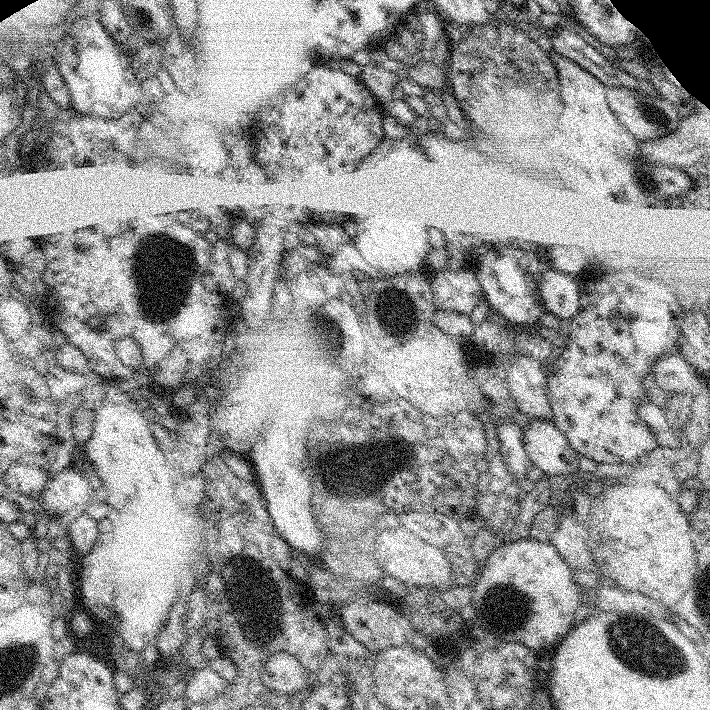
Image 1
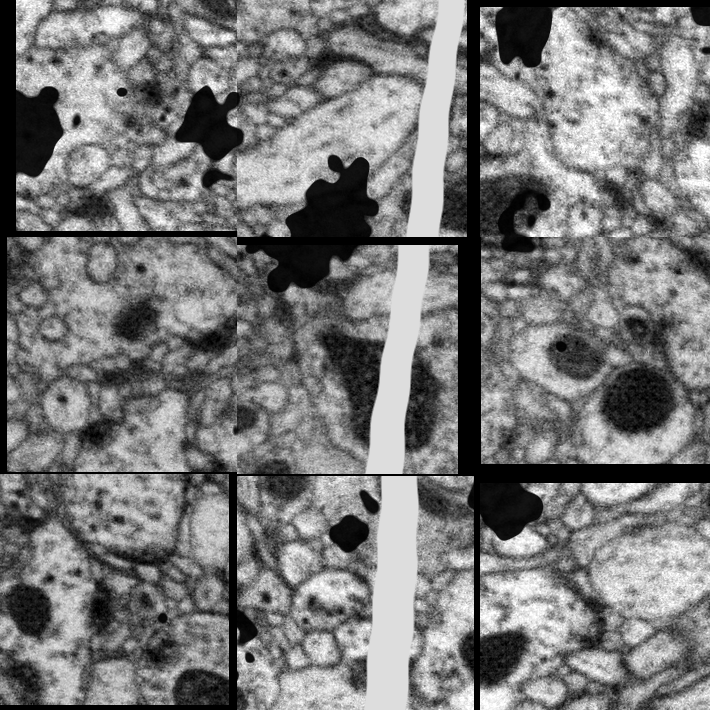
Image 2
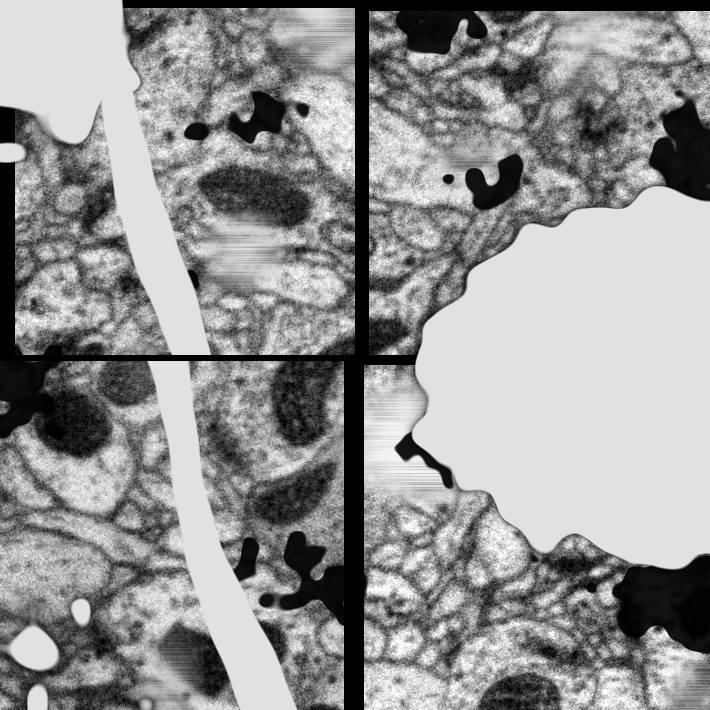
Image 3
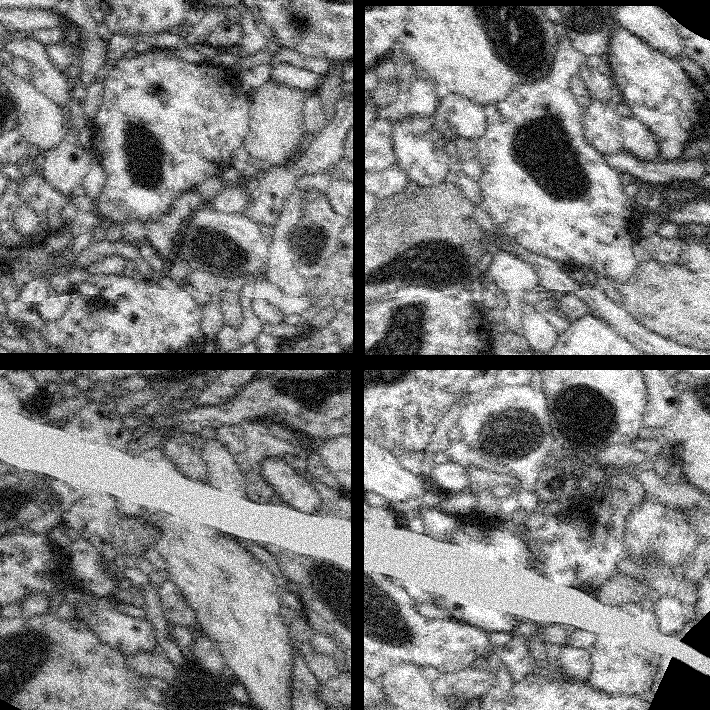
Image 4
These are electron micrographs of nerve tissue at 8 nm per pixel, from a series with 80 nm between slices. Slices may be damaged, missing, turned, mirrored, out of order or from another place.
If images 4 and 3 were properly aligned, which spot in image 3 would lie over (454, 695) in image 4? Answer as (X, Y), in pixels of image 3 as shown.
(91, 171)

